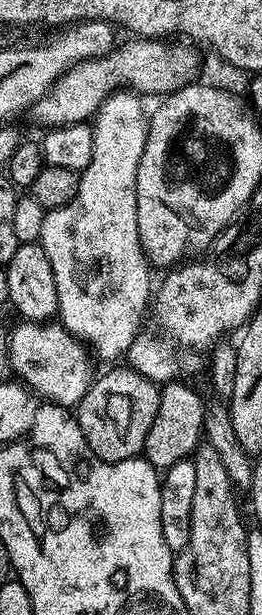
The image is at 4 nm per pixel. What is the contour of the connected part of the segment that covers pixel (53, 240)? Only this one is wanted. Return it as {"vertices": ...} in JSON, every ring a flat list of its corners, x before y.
{"vertices":[[117,91,115,93,111,93,109,97,107,97,106,101,103,105,98,109,97,113,94,114,92,118,92,128,94,130,94,146,92,147,92,159,88,163,88,167,83,169,79,179,78,179,78,190,76,191,76,199,72,199,72,203,68,203,64,207,60,207,59,209,52,209,47,212,46,218,44,219,44,227,40,227,40,235,38,236,38,241,41,244,42,250,44,251,44,255,48,255,48,263,52,263,52,275,56,279,56,295,58,296,58,317,60,318,60,324,62,328,66,329,77,341,81,341,82,344,88,347,89,352,93,354,95,358,97,356,102,361,110,361,106,363,114,363,114,361,119,357,119,359,125,358,126,353,132,347,132,339,136,339,136,335,138,334,138,330,142,328,144,322,148,317,148,306,152,301,152,285,150,289,150,272,152,272,152,266,146,256,146,250,143,249,140,237,140,227,136,221,136,171,140,167,140,155,144,155,144,143,146,142,146,126,148,124,148,109,145,109,142,106,143,98,139,96,137,92,134,91]]}

